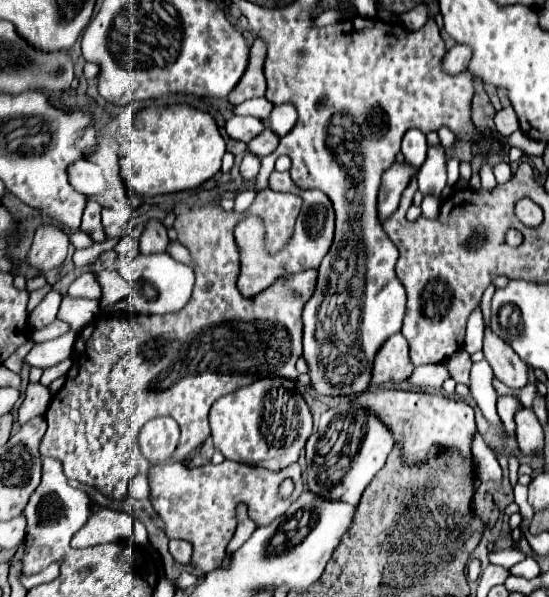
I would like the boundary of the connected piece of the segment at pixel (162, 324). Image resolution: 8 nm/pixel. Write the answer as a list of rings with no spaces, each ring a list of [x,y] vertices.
[[[261,191],[257,193],[253,205],[245,213],[225,213],[221,205],[199,205],[199,203],[177,203],[175,205],[175,231],[181,245],[185,245],[195,261],[195,289],[179,313],[169,315],[97,315],[81,333],[77,335],[73,347],[73,367],[67,373],[65,385],[53,393],[49,409],[45,413],[47,433],[39,445],[41,457],[53,457],[61,461],[63,473],[69,481],[79,481],[97,487],[103,495],[113,499],[127,497],[127,483],[135,475],[147,475],[149,461],[139,453],[139,431],[155,417],[167,415],[173,419],[183,419],[181,443],[175,451],[175,459],[183,461],[209,437],[209,407],[223,395],[245,387],[261,375],[275,373],[279,377],[297,379],[295,369],[297,359],[303,353],[301,345],[301,311],[303,305],[315,291],[317,271],[305,271],[291,275],[283,281],[275,281],[255,299],[245,299],[237,289],[239,277],[239,251],[233,239],[233,227],[247,215],[259,215],[267,229],[267,249],[277,253],[291,237],[295,219],[301,209],[301,197],[293,193]]]

